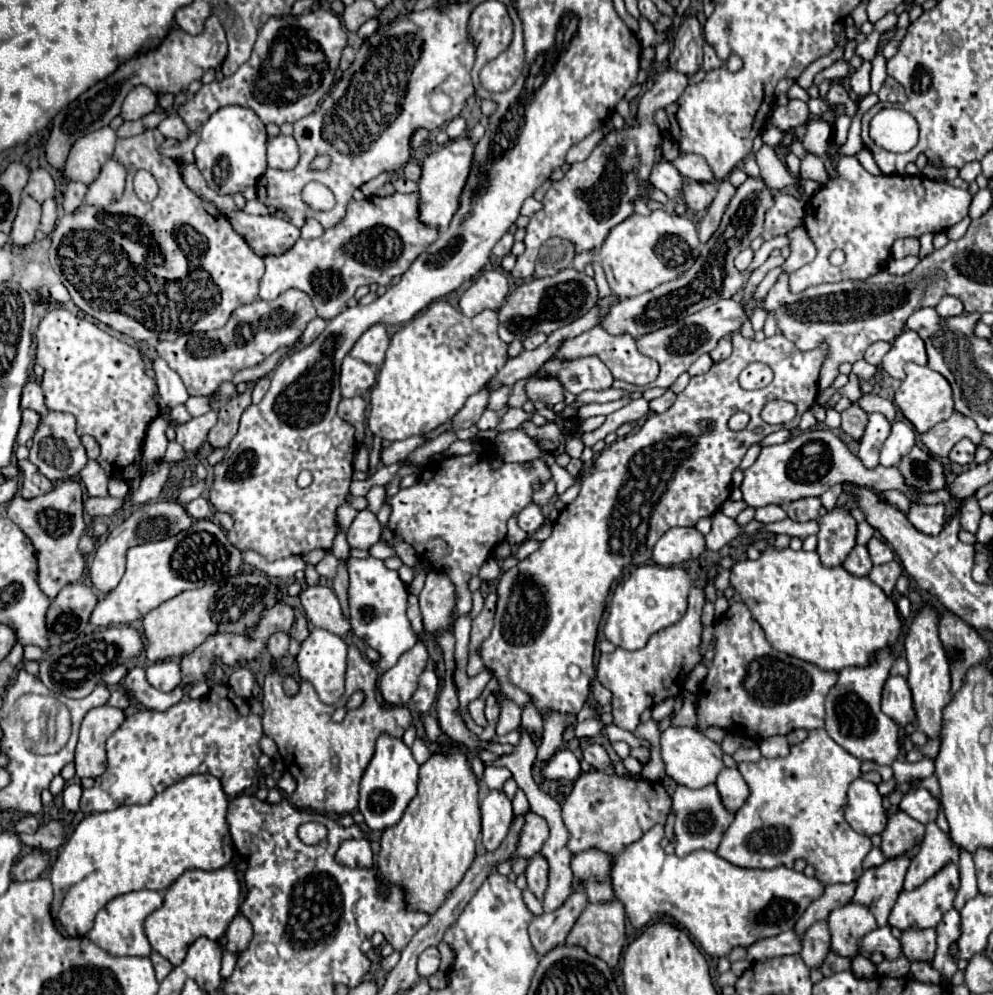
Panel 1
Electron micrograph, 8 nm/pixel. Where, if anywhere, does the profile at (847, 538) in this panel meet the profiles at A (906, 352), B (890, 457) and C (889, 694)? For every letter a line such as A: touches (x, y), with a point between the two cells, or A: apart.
A: apart
B: apart
C: apart

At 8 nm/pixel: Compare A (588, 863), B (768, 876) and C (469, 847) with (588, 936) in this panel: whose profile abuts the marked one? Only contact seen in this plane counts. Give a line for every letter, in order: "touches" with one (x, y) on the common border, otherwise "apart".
A: touches (601, 903)
B: touches (623, 908)
C: apart

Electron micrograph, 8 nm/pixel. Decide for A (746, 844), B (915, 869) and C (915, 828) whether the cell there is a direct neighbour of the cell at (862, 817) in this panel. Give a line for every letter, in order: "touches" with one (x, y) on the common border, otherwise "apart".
A: touches (845, 815)
B: apart
C: touches (886, 824)

